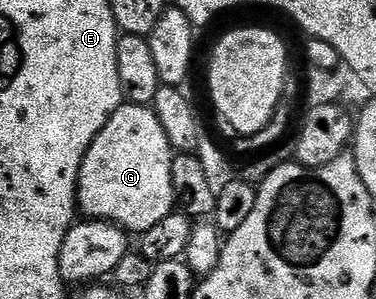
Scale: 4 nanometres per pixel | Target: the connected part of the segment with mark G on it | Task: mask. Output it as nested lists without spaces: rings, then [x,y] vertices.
[[[121,104],[84,156],[76,188],[79,212],[93,221],[111,221],[136,235],[144,233],[174,211],[176,196],[170,179],[173,156],[155,108]]]

